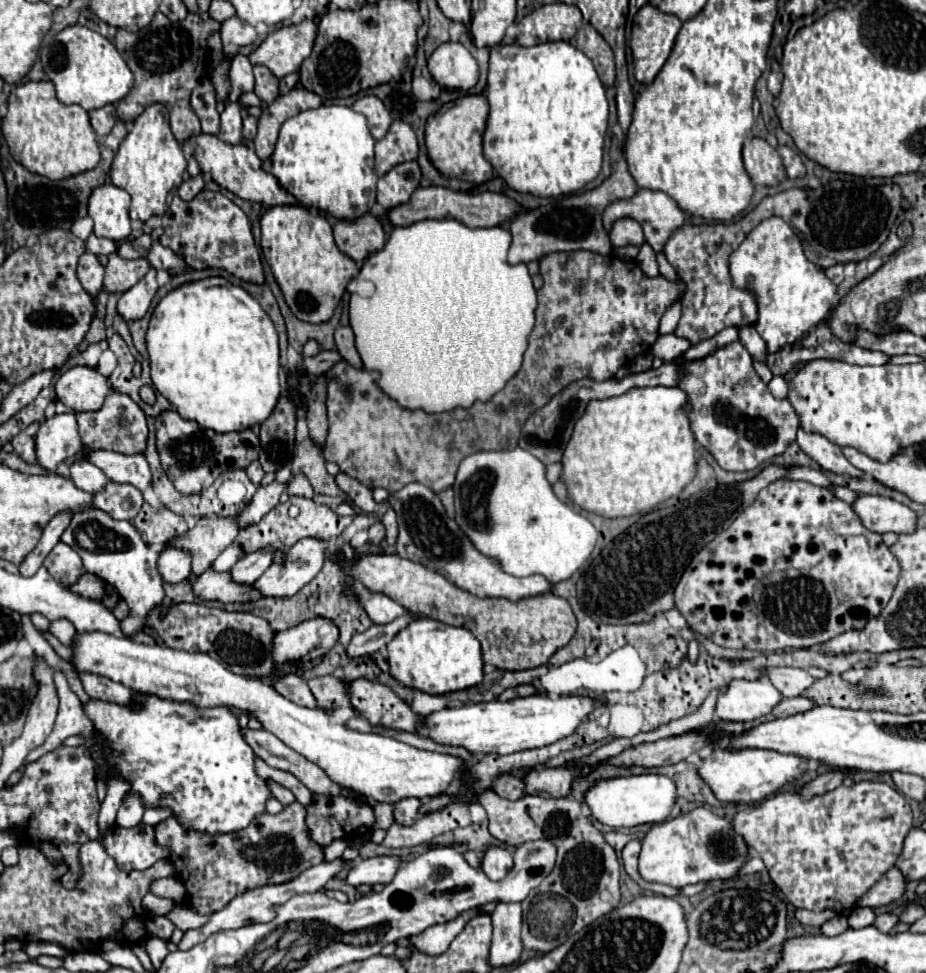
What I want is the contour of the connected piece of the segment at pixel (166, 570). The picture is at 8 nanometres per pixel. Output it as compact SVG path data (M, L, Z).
M168 547L158 559L158 567L160 575L164 575L164 581L180 583L182 579L188 579L192 573L192 555L190 551Z

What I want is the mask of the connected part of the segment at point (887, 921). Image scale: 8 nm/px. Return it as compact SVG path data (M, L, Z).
M880 913L880 915L876 915L874 927L876 927L880 933L888 933L896 923L898 923L898 915L894 915L894 913Z

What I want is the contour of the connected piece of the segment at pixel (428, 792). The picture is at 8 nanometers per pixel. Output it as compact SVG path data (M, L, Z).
M88 631L88 633L76 633L72 639L72 667L76 667L76 671L80 673L94 673L94 675L102 675L108 677L116 683L122 683L126 687L132 687L138 693L144 695L156 695L160 699L170 699L170 701L178 701L178 703L192 703L194 707L228 707L228 709L240 709L250 713L252 717L256 717L262 727L270 733L274 733L282 743L286 743L288 747L292 747L294 751L298 751L300 755L304 755L308 761L316 763L334 783L342 785L342 787L350 787L362 795L366 795L368 799L374 801L400 801L406 797L416 797L416 799L424 799L424 797L434 797L440 795L444 791L448 791L454 775L466 765L462 757L456 755L444 755L444 753L434 753L434 751L422 751L416 749L412 745L400 743L396 739L384 737L384 735L376 735L376 733L360 733L354 729L348 729L346 725L338 725L332 723L330 717L322 711L322 709L308 709L308 707L300 707L288 699L284 699L280 693L274 691L274 687L270 685L270 681L266 679L256 679L256 677L244 677L244 675L236 675L232 671L228 671L224 665L220 665L218 661L214 661L208 653L188 653L188 651L178 651L178 649L170 649L166 645L144 645L138 641L132 641L128 637L114 637L102 631Z

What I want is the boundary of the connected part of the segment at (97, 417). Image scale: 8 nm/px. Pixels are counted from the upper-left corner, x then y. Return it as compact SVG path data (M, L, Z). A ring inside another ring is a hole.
M112 391L100 411L92 413L78 413L78 427L80 427L80 437L82 443L92 447L92 449L106 449L122 455L134 455L142 453L146 447L148 439L148 427L146 427L146 417L142 409L128 397Z

